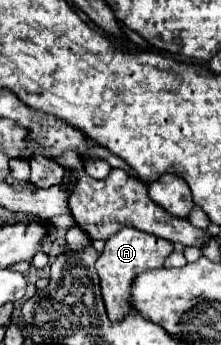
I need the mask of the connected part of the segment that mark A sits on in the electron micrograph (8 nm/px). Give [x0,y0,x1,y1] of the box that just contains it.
[96,226,174,320]

